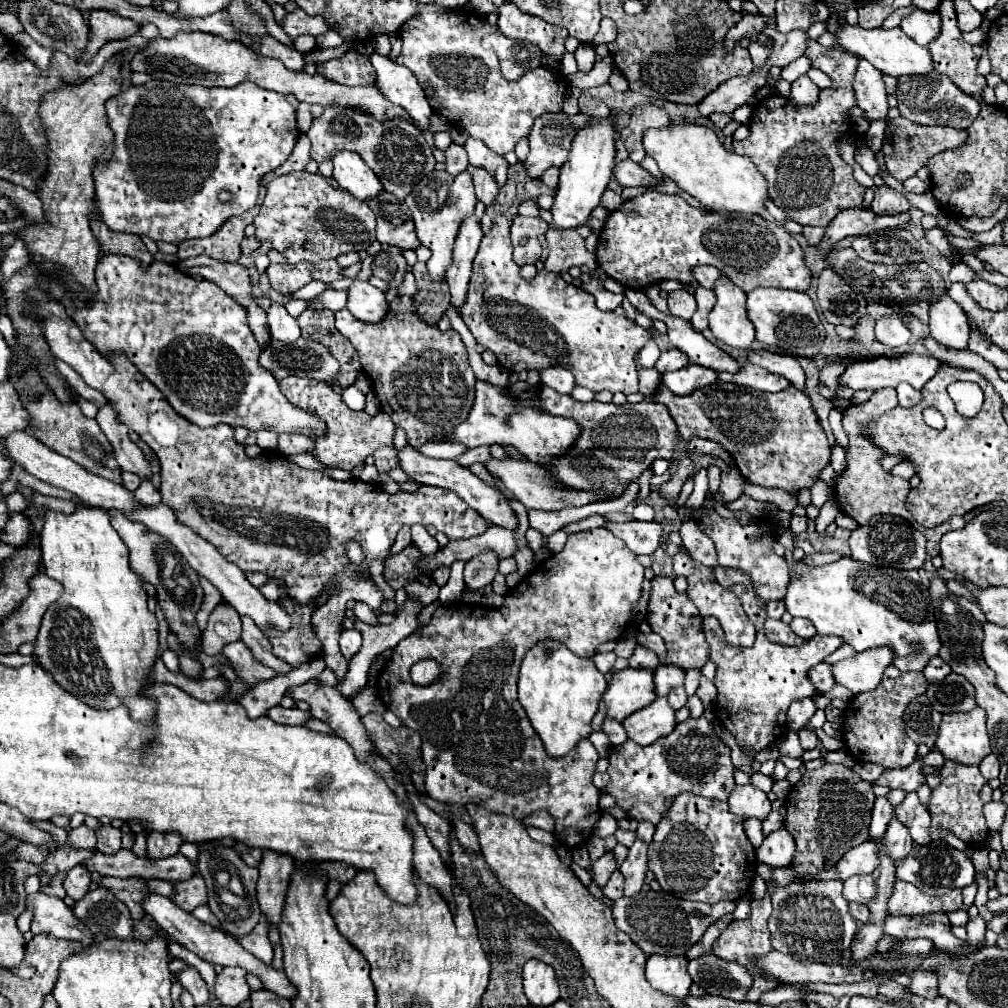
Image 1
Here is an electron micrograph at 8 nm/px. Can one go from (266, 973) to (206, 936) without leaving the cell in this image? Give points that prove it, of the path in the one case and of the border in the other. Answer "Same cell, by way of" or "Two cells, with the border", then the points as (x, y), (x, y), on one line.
Same cell, by way of (236, 953)

